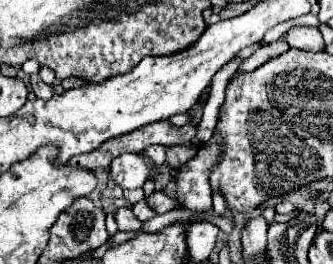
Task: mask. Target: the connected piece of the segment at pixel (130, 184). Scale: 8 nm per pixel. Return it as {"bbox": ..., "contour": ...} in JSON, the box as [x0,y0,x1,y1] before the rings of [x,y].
{"bbox":[111,154,159,188],"contour":[[[123,154],[111,162],[111,176],[121,188],[143,188],[147,180],[155,180],[159,166],[149,166],[141,154]]]}

